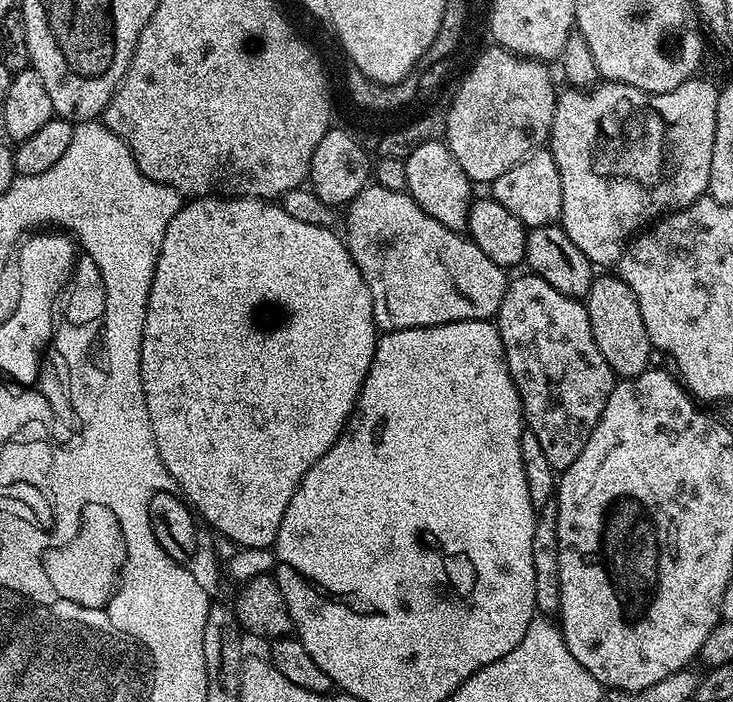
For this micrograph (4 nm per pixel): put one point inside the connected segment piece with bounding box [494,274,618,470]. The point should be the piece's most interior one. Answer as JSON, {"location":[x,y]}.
{"location":[563,382]}

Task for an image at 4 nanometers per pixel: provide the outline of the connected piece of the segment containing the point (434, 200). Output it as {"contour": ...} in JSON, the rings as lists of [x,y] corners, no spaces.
{"contour":[[[432,140],[407,156],[404,160],[406,170],[407,193],[412,197],[430,218],[438,218],[442,226],[450,230],[460,232],[468,227],[468,211],[474,199],[473,181],[468,179],[466,170],[458,166],[458,158],[448,149],[447,143],[440,140]]]}

